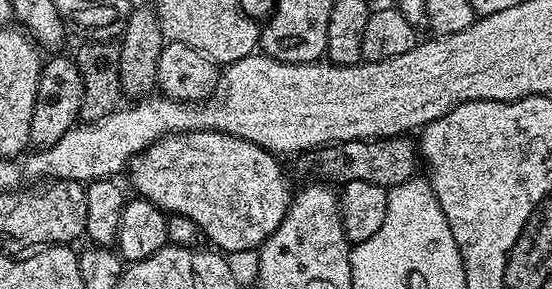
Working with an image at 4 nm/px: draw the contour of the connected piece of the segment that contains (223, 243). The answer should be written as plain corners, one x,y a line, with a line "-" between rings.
186,131
184,135
165,135
163,138
158,139
157,142
148,145
141,154
131,160
129,176
131,175
131,183
135,186
134,194
138,198
147,199
153,205
157,205
162,211
166,211
168,215
189,217
189,221
193,221
193,225
199,227
202,238
204,240
208,239
206,242
212,248
218,249
223,253
232,253
231,251
254,252
275,232
277,225
281,225
285,213
291,208
293,202
293,187
287,184
287,175
283,172
282,165
275,159
278,158
272,152
264,149
264,147
259,147
253,141
245,141
236,135
226,135
220,131

